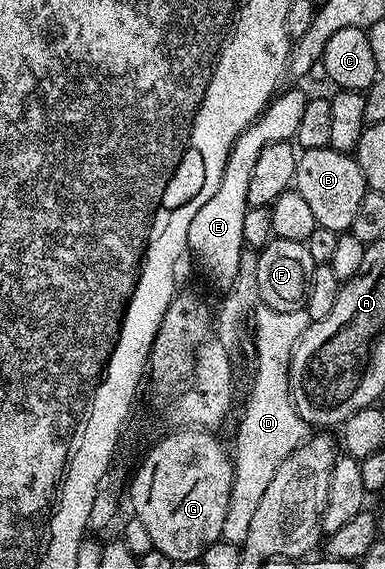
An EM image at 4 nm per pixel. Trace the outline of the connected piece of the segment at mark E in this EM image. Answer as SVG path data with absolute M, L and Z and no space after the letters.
M292 88L269 102L267 109L236 138L228 154L222 180L213 196L198 208L198 213L190 220L187 232L187 253L192 254L200 274L219 292L227 292L238 279L238 266L245 250L242 236L243 221L249 212L248 196L251 173L258 162L263 148L270 143L286 142L295 139L297 128L301 124L303 113L308 103L307 93L294 92Z

